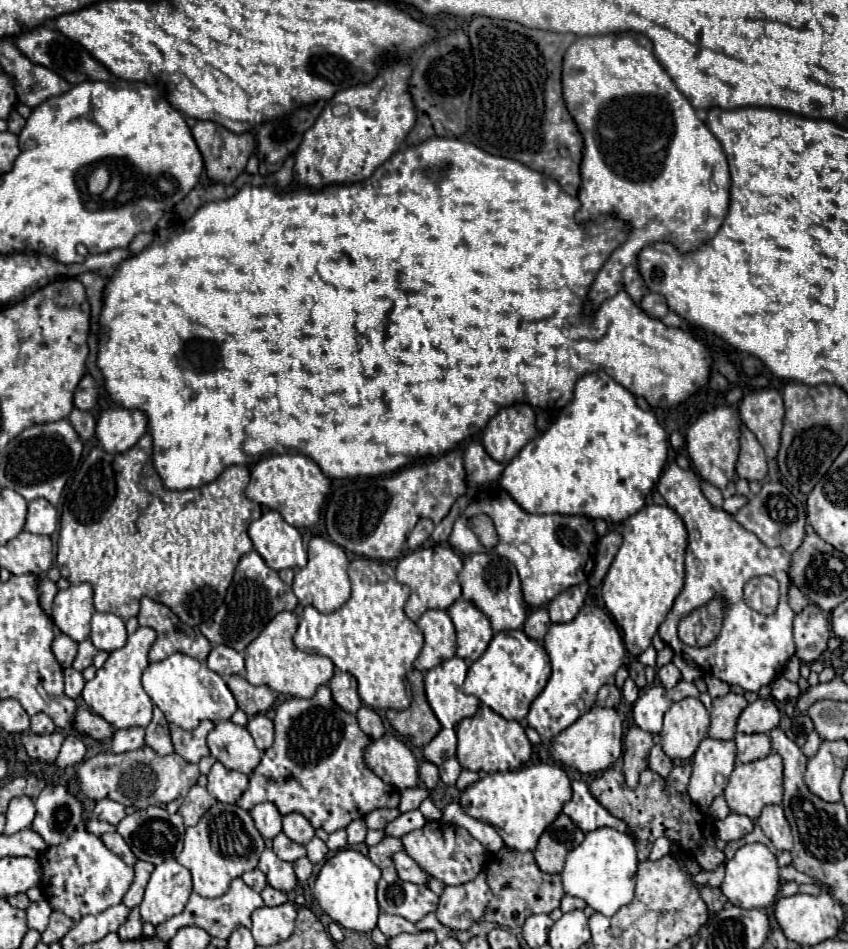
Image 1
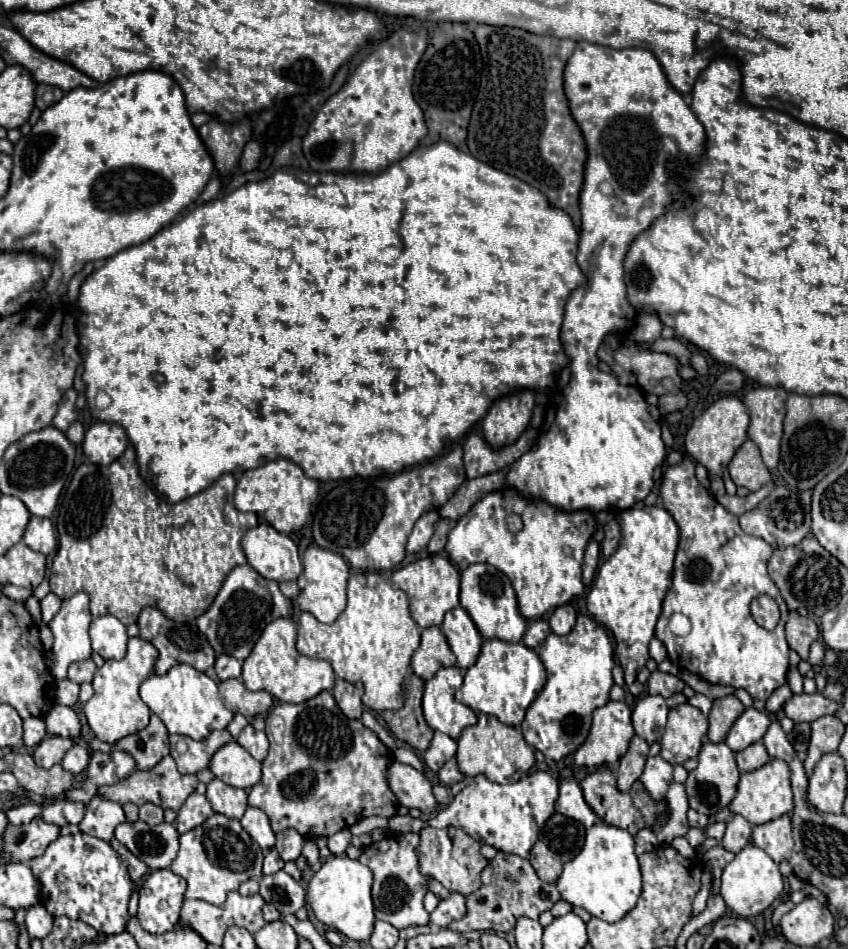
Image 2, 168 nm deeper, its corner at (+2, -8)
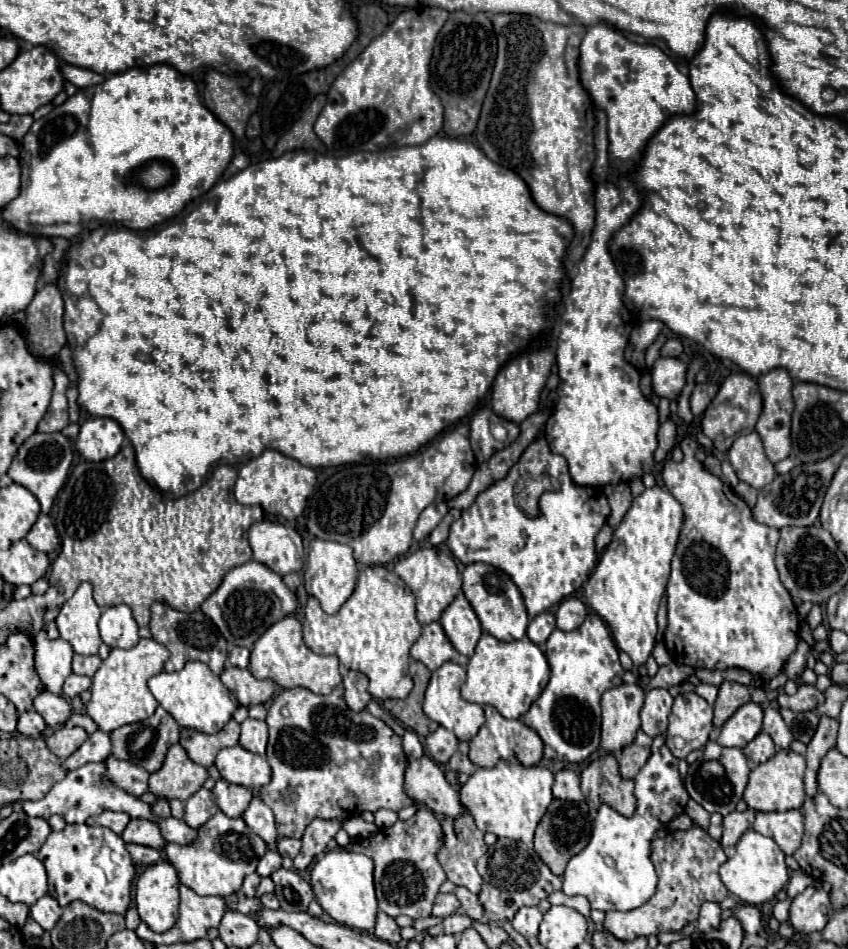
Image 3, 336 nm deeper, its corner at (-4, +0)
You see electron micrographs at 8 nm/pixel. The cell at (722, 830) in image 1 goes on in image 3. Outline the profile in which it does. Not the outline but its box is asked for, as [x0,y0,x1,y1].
[721,810,755,846]

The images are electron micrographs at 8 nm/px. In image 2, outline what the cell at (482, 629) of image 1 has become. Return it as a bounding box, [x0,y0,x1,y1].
[441,606,483,670]

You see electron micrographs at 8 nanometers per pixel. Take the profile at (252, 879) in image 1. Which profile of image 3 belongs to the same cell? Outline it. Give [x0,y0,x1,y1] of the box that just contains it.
[241,874,261,898]

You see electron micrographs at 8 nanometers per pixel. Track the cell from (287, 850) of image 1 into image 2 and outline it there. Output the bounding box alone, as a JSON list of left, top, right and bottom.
[263,848,283,874]

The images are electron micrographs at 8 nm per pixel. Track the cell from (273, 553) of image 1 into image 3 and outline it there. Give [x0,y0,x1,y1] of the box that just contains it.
[249,520,304,576]

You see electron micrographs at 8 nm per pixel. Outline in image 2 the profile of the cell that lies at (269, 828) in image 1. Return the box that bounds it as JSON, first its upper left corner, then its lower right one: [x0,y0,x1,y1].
[241,806,275,850]

